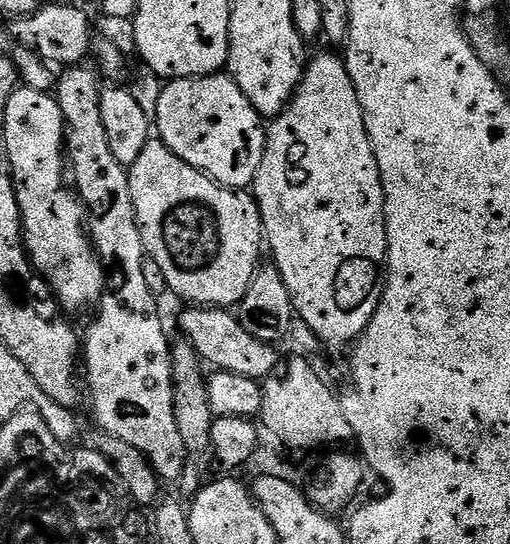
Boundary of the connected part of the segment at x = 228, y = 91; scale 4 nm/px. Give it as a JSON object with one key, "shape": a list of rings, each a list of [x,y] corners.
{"shape":[[[224,72],[214,73],[211,77],[184,77],[168,82],[159,95],[158,113],[155,116],[156,136],[176,157],[229,189],[245,191],[252,186],[259,163],[263,163],[266,132],[263,118],[257,114],[255,107],[251,107],[247,95],[243,95],[232,77]]]}

